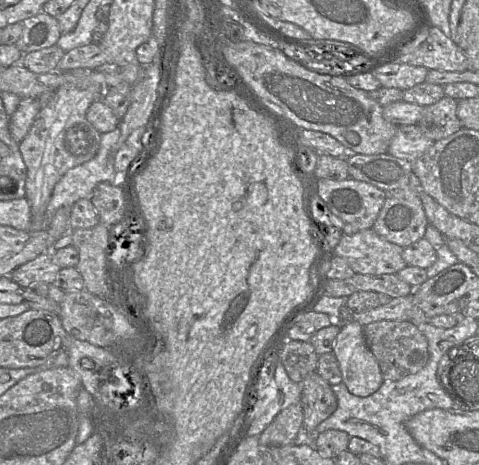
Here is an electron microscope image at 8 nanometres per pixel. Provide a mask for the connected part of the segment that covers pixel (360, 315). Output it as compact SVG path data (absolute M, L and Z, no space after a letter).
M413 293L403 297L391 298L385 305L371 310L353 312L352 318L361 326L378 321L409 321L417 326L430 320L415 305Z

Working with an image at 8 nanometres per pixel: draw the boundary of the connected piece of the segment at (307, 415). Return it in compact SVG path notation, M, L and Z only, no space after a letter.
M316 371L308 374L302 382L301 403L303 428L315 434L316 427L337 408L337 398L332 386Z

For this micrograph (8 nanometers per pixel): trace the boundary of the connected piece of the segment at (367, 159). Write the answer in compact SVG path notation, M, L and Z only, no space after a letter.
M358 154L345 157L349 177L367 182L386 193L407 188L412 173L412 162L390 155Z

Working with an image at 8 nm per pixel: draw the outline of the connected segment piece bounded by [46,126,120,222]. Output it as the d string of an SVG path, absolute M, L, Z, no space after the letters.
M119 126L101 134L100 147L94 158L68 170L55 185L46 209L46 222L62 207L72 207L78 200L91 198L99 183L118 184L114 168Z

